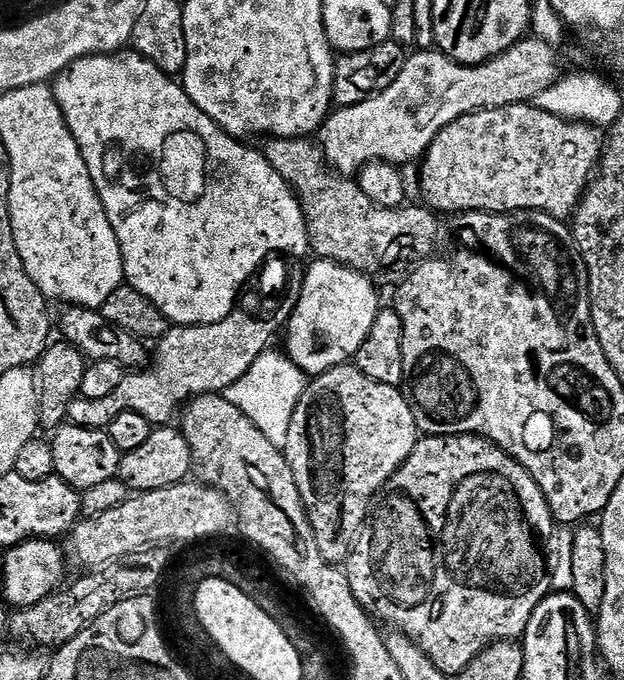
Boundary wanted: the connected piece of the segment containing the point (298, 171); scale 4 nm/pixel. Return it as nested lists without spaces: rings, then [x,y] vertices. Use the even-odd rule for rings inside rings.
[[[297,138],[295,140],[269,139],[263,145],[264,156],[270,162],[272,169],[287,182],[300,201],[304,212],[304,222],[308,226],[308,243],[311,251],[319,259],[332,260],[335,264],[343,264],[356,272],[362,272],[369,278],[376,278],[383,268],[392,268],[393,281],[399,282],[421,263],[431,257],[432,243],[436,240],[436,220],[427,207],[411,208],[380,208],[366,194],[362,194],[359,183],[355,179],[345,178],[331,171],[325,161],[323,152],[311,139]]]

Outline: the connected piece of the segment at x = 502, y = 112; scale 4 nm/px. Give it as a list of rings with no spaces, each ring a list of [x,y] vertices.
[[[535,103],[515,104],[514,106],[502,106],[491,108],[481,112],[471,112],[450,122],[443,128],[429,146],[422,157],[424,165],[420,168],[420,192],[424,195],[423,203],[433,213],[448,212],[447,214],[459,214],[462,212],[544,212],[547,216],[553,216],[561,222],[567,221],[575,212],[580,200],[588,190],[588,185],[593,179],[600,162],[600,153],[604,151],[605,133],[595,124],[586,124],[578,120],[566,120],[563,116],[542,110]]]

